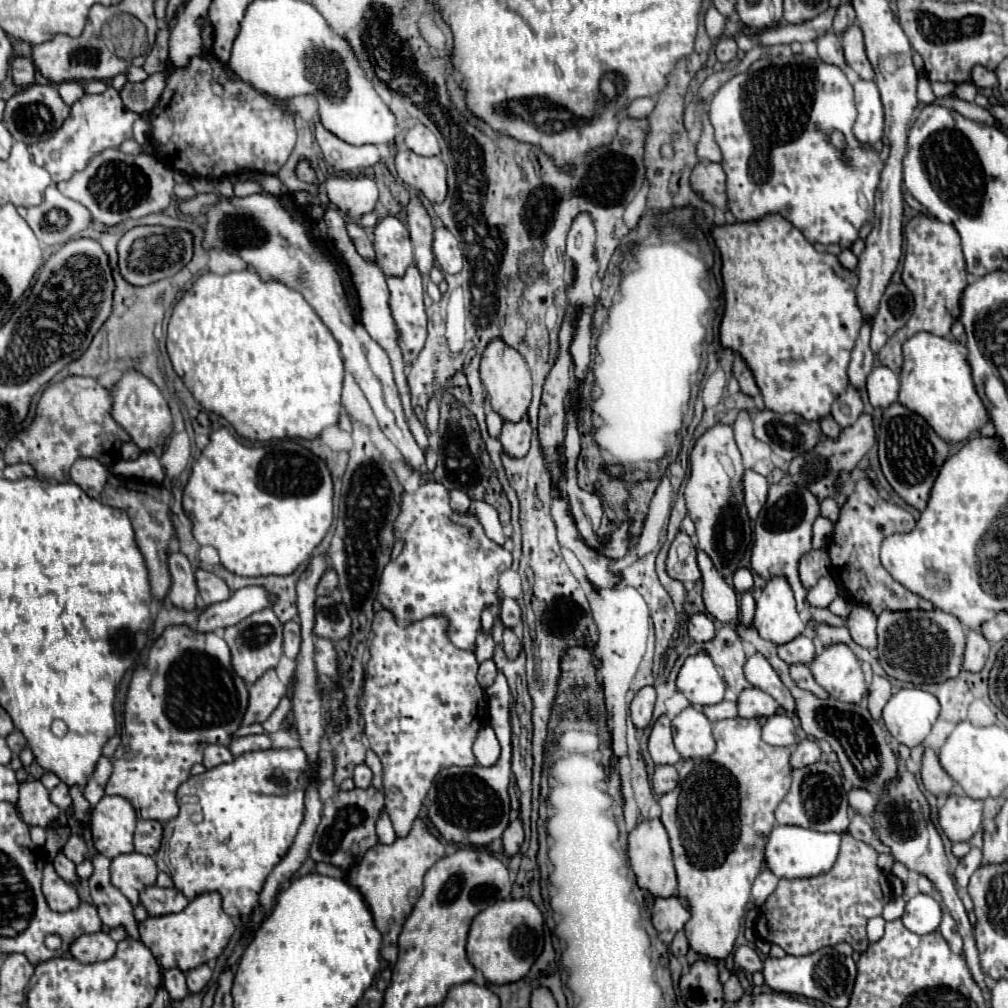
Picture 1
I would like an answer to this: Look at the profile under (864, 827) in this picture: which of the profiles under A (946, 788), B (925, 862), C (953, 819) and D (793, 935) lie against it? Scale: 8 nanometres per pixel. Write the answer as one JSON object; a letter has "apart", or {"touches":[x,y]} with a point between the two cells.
{"A":"apart","B":{"touches":[878,839]},"C":"apart","D":{"touches":[863,841]}}

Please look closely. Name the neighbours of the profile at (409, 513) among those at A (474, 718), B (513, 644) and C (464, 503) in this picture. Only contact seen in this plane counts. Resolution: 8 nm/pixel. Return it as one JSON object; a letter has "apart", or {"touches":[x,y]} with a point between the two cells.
{"A":{"touches":[425,618]},"B":"apart","C":{"touches":[454,508]}}

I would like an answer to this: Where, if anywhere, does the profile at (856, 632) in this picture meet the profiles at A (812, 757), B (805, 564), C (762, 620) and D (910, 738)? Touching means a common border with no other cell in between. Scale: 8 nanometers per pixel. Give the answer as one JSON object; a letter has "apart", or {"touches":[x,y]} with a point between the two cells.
{"A":"apart","B":"apart","C":"apart","D":"apart"}

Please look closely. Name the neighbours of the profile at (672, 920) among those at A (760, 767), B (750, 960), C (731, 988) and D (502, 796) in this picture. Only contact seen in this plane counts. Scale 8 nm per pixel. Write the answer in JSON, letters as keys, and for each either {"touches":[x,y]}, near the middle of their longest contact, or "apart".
{"A":{"touches":[686,908]},"B":"apart","C":"apart","D":"apart"}

